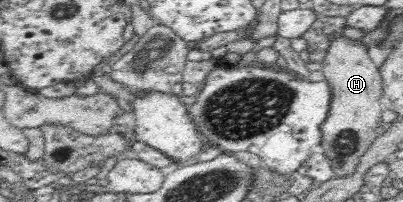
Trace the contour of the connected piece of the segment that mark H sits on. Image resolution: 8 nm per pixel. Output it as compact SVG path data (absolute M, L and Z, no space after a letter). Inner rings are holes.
M343 35L326 49L322 61L325 79L331 88L331 99L327 117L319 127L320 145L331 164L333 179L354 174L363 154L377 139L375 131L378 125L382 124L381 113L385 109L380 101L383 95L382 77L367 51L360 41L350 41Z

